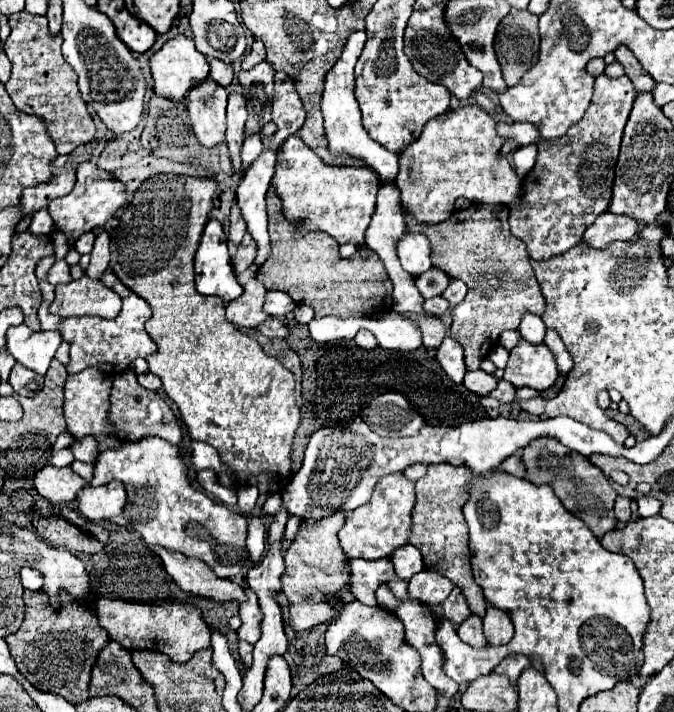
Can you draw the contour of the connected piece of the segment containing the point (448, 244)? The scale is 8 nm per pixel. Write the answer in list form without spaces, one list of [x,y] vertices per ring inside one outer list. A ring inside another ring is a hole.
[[[470,204],[464,210],[452,212],[452,216],[438,224],[424,224],[416,220],[406,208],[402,216],[408,232],[420,232],[428,238],[432,248],[432,264],[448,272],[452,278],[460,278],[468,286],[466,298],[452,308],[450,336],[464,348],[464,360],[468,370],[478,370],[480,362],[498,344],[504,330],[516,330],[526,312],[542,316],[546,300],[540,292],[534,276],[528,250],[508,226],[508,206],[504,204]]]

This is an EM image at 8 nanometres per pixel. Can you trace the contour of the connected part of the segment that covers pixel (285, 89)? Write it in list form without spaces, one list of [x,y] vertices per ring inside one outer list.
[[[276,74],[276,90],[272,102],[272,122],[278,126],[276,134],[264,140],[264,146],[280,146],[292,134],[296,134],[306,120],[304,104],[294,88],[294,82],[284,74]]]

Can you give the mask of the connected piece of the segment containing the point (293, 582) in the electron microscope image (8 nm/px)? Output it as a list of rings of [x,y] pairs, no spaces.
[[[336,512],[320,520],[304,520],[294,542],[284,552],[286,570],[282,574],[282,592],[290,602],[290,626],[294,630],[308,630],[316,624],[330,622],[340,608],[342,590],[350,588],[348,558],[338,544],[338,530],[344,526],[344,520],[346,512]]]

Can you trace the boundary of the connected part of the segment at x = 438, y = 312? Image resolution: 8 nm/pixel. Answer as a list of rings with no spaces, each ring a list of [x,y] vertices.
[[[434,296],[434,298],[424,300],[424,312],[434,314],[434,316],[442,316],[442,314],[448,310],[448,306],[450,306],[450,304],[448,304],[442,296]]]

